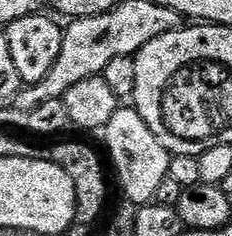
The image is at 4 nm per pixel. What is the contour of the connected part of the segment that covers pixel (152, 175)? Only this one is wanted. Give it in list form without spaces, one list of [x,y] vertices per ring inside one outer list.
[[[120,108],[109,120],[105,131],[107,150],[111,153],[111,162],[115,165],[115,174],[119,177],[119,186],[123,189],[122,197],[126,201],[141,207],[154,202],[161,180],[169,176],[169,164],[173,155],[164,148],[161,140],[149,132],[149,124],[133,108]]]

